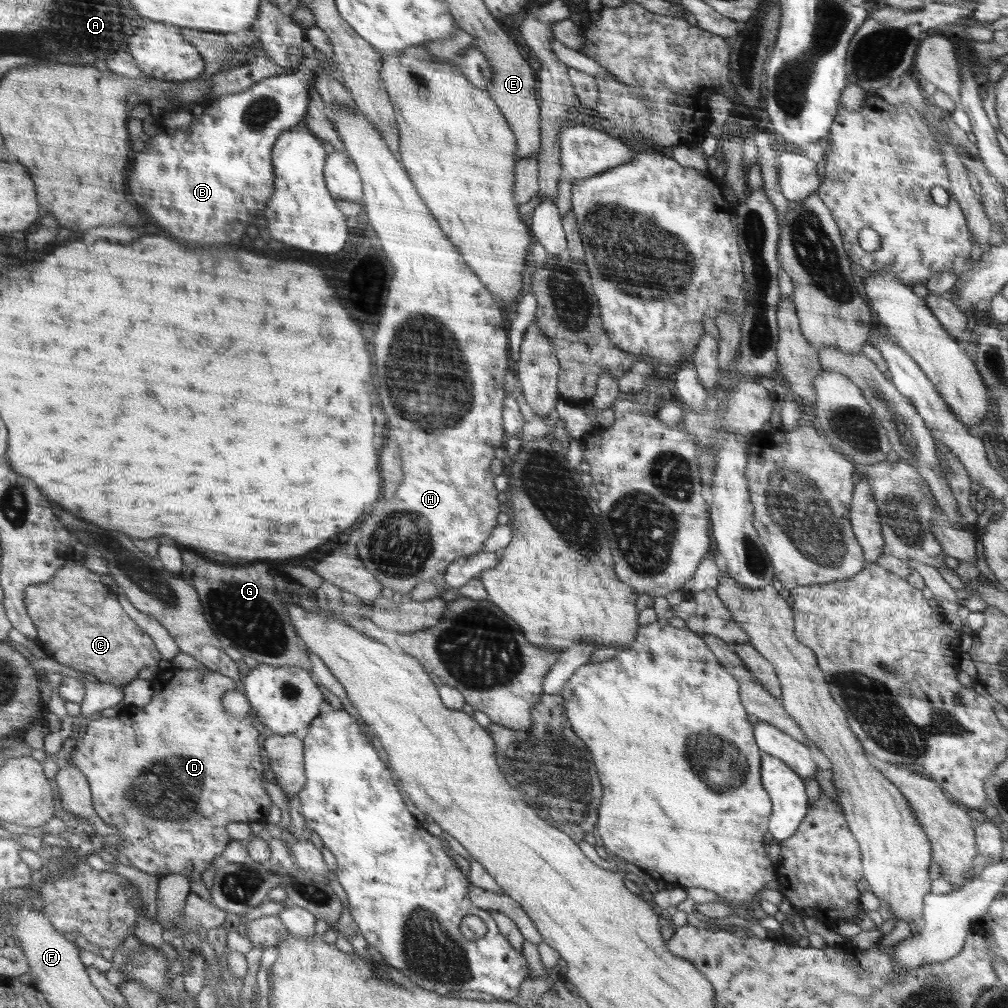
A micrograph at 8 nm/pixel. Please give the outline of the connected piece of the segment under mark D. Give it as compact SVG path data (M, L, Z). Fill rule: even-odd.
M172 668L168 671L162 671L151 680L151 688L153 696L151 702L146 706L136 707L134 705L127 706L122 709L117 717L106 718L99 715L91 721L87 728L87 734L81 738L70 756L70 763L74 767L80 768L80 772L85 776L89 782L89 789L92 792L93 807L96 815L109 826L118 829L118 836L122 840L121 845L116 845L110 850L116 848L115 853L118 851L124 854L130 864L134 868L138 868L146 874L154 874L160 876L170 874L185 874L190 882L198 882L201 880L202 874L208 870L210 860L214 860L218 854L222 854L226 848L224 844L224 826L230 823L252 823L264 822L270 810L270 795L265 789L266 776L264 776L264 766L260 760L260 746L258 746L258 736L260 732L254 728L254 720L247 716L244 719L238 719L228 714L228 711L222 707L222 696L228 690L240 690L240 683L234 679L229 678L228 675L223 675L214 671L204 672L198 669L176 669ZM212 836L216 838L214 842L206 842L206 838Z

